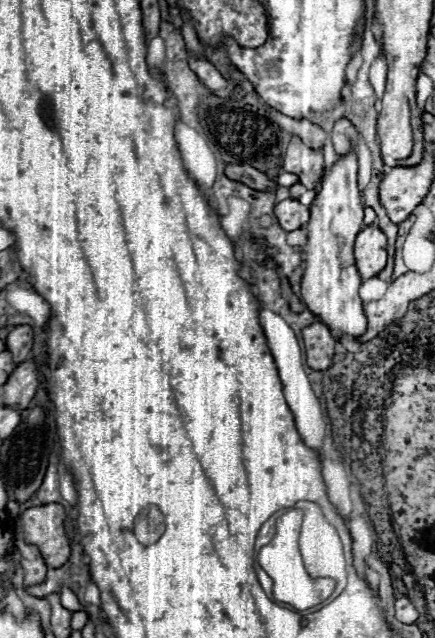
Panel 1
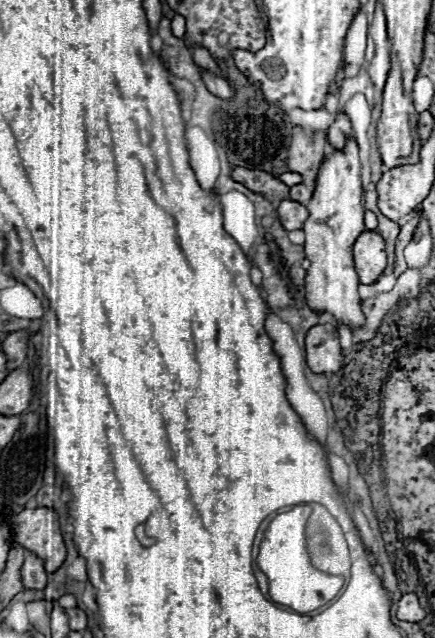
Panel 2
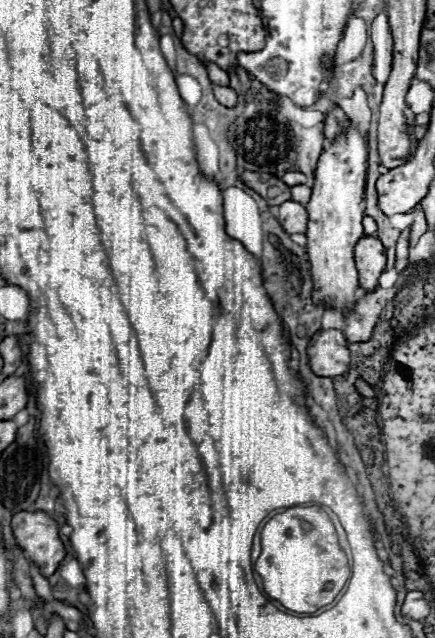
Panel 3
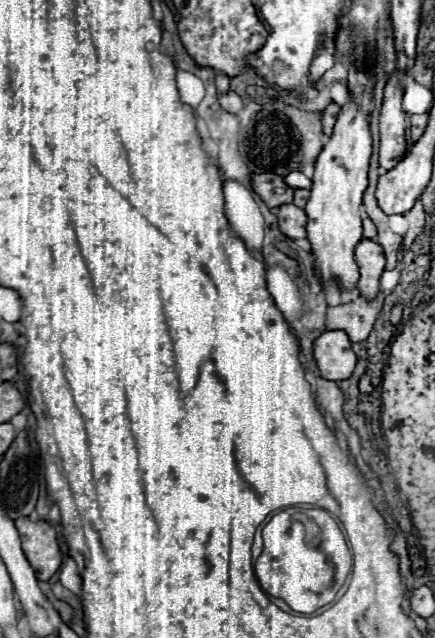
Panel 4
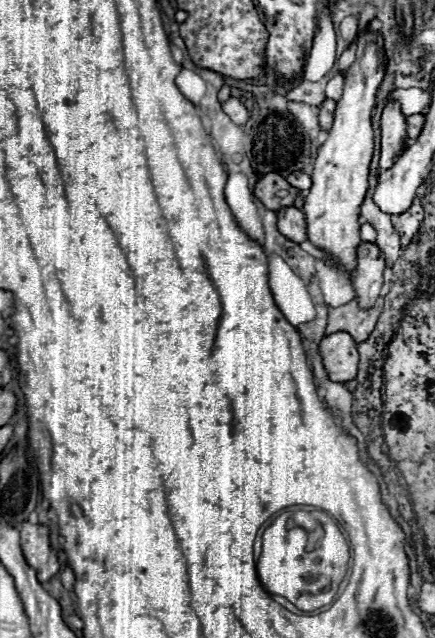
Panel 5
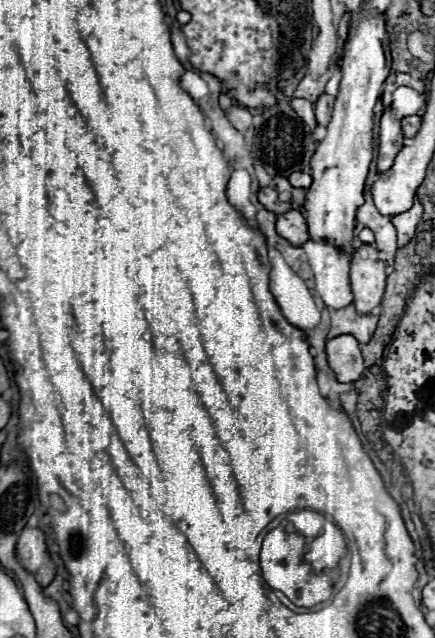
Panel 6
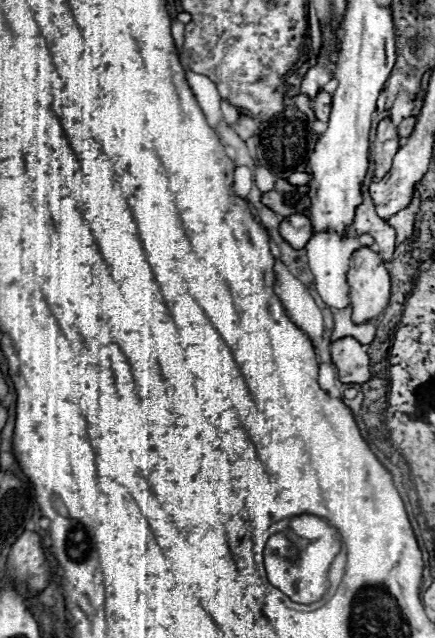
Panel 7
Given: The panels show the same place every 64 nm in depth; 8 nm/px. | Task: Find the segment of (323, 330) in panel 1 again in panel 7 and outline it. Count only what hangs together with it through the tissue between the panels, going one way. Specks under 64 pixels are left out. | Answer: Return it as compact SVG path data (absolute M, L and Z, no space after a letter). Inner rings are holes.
M354 338L332 342L332 362L338 368L340 382L344 384L364 384L372 376L366 348Z

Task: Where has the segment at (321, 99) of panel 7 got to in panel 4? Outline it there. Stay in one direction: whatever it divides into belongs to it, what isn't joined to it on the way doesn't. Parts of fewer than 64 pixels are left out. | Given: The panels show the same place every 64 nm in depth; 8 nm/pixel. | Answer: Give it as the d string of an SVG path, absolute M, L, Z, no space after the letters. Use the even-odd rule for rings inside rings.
M330 102L324 112L322 112L322 128L324 128L324 134L332 134L332 128L334 128L334 122L336 122L336 116L340 112L340 106L336 102Z

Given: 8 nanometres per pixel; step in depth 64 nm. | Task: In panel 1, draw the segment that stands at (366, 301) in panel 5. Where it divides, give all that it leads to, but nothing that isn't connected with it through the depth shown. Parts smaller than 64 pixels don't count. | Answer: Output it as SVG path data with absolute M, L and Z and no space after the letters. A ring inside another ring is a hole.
M366 226L356 238L354 256L362 280L378 276L386 266L386 236L376 226Z

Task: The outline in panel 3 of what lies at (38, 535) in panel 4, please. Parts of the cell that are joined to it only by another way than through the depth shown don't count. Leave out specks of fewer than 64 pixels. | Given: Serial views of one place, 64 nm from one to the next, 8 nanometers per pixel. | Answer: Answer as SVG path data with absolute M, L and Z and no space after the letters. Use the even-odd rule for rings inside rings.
M20 512L12 518L12 526L16 542L26 552L26 556L40 568L40 574L44 578L52 576L60 562L64 560L64 544L58 538L58 524L44 512Z

